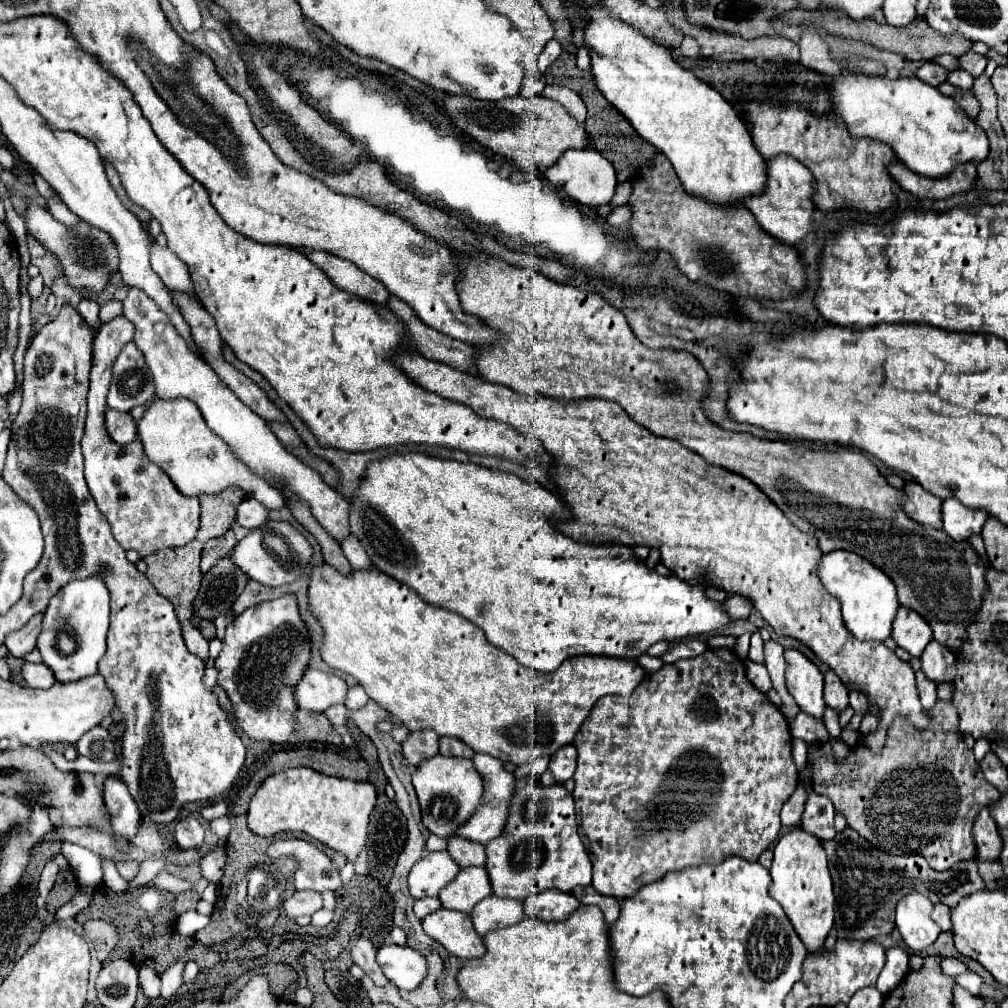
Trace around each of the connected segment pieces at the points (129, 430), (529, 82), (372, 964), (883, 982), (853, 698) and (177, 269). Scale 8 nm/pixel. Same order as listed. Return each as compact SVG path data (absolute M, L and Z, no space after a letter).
M106 409L106 429L112 441L116 441L118 445L136 441L136 421L128 413Z
M526 77L524 83L522 83L522 95L524 97L534 97L534 95L540 95L542 89L544 89L544 79L536 79L536 77Z
M360 937L350 951L352 951L354 963L364 969L364 973L374 981L374 985L380 985L382 987L382 985L388 983L388 979L384 977L380 965L376 963L376 947L372 945L372 941Z
M892 947L886 953L886 965L878 977L876 987L880 989L880 993L888 995L892 993L892 989L896 989L896 985L900 985L900 981L904 979L908 971L908 955L904 949L900 947Z
M850 691L848 693L848 697L850 697L850 705L852 705L852 709L856 711L856 713L868 713L868 699L864 697L864 693L860 693L860 691Z
M148 233L148 239L152 239L152 269L164 281L164 285L170 285L170 289L194 295L186 265L168 247L158 245L150 233Z

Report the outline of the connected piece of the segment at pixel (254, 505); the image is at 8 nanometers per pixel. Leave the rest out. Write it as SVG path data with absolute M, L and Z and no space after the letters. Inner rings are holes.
M244 499L238 509L236 509L236 523L248 531L258 529L260 525L264 525L268 521L266 517L266 507L260 505L254 499Z

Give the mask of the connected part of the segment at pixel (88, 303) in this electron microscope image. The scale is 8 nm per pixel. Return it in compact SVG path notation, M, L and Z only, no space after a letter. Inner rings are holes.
M83 298L77 306L79 314L82 316L84 321L92 329L94 336L98 332L97 330L100 327L100 321L98 318L100 306L95 301L90 299Z

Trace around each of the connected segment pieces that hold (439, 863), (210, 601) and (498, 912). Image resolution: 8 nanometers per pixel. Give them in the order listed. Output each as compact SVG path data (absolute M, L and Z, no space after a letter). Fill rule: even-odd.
M448 851L428 853L424 859L420 859L410 875L408 875L408 889L414 899L422 897L436 897L444 885L448 885L456 875L460 867Z
M228 557L220 559L202 577L202 587L192 603L194 615L214 621L218 615L228 613L230 605L242 593L246 581L248 577L238 567L234 567Z
M490 895L472 909L470 917L474 921L476 933L484 937L488 931L502 929L524 919L524 903L516 899L500 899Z

